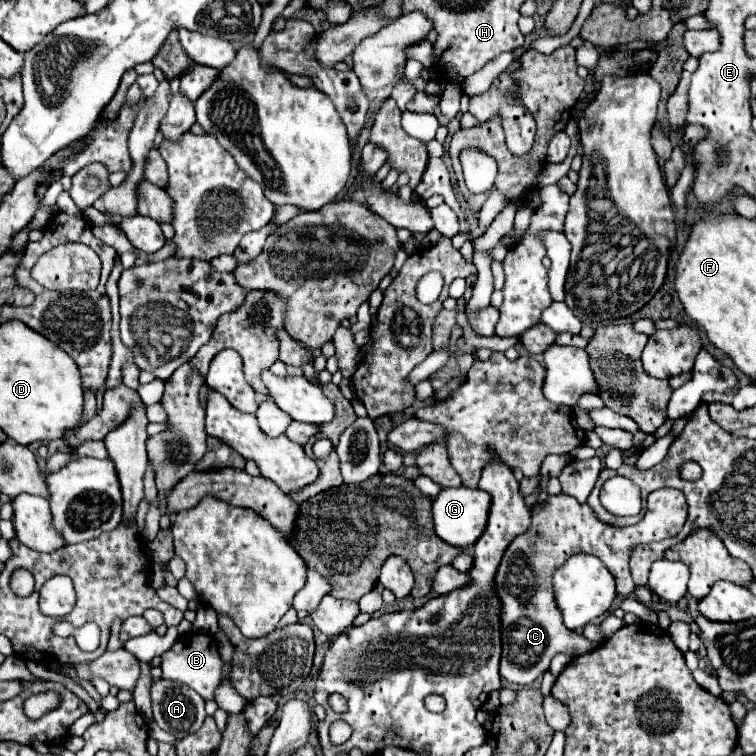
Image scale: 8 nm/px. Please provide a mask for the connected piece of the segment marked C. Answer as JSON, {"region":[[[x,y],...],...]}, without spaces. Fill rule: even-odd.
{"region":[[[674,488],[650,493],[647,509],[638,524],[628,528],[612,528],[600,522],[588,504],[580,504],[578,500],[572,500],[572,496],[564,496],[562,492],[548,496],[542,506],[532,506],[532,524],[528,526],[528,532],[522,532],[520,536],[516,536],[516,540],[512,540],[496,574],[496,592],[502,600],[502,678],[518,686],[528,686],[550,668],[550,662],[556,654],[570,654],[574,658],[578,654],[592,652],[624,626],[620,618],[606,618],[600,624],[600,642],[592,642],[584,638],[584,634],[580,636],[578,632],[564,628],[560,610],[554,602],[552,572],[562,566],[574,552],[600,554],[600,560],[614,574],[617,594],[629,595],[635,589],[628,570],[630,548],[636,542],[672,538],[682,530],[686,520],[684,494]]]}

